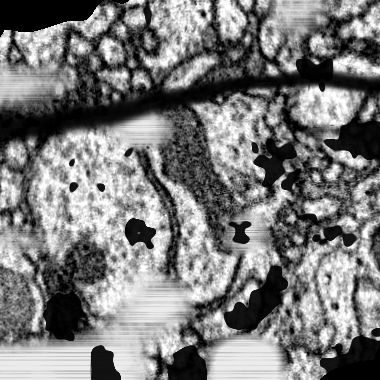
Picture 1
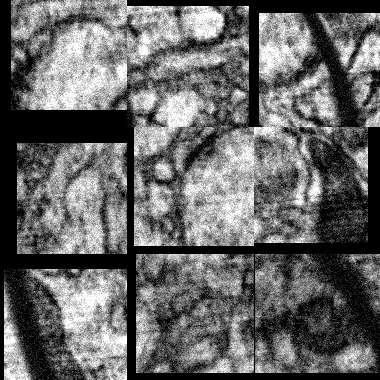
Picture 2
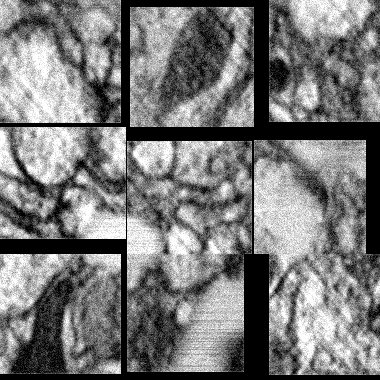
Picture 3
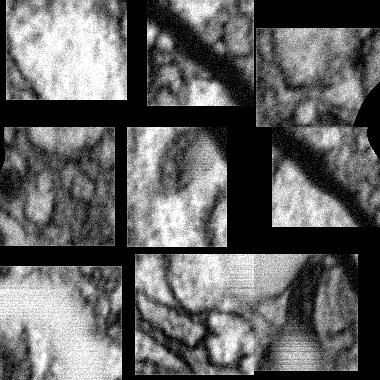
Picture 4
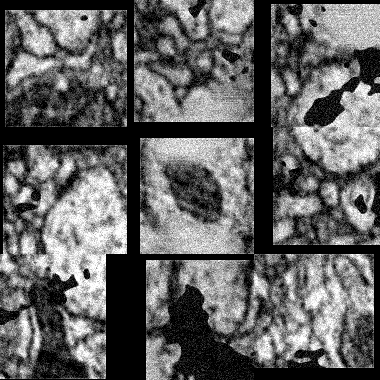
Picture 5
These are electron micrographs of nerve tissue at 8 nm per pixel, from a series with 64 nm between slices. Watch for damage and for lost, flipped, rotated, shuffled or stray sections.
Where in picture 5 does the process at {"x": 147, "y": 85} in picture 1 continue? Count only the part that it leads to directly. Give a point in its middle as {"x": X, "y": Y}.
{"x": 166, "y": 45}

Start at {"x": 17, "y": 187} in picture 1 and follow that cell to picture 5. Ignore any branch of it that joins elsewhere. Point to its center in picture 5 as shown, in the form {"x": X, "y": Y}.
{"x": 29, "y": 247}

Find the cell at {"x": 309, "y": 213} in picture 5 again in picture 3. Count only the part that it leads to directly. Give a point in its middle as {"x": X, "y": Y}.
{"x": 345, "y": 74}

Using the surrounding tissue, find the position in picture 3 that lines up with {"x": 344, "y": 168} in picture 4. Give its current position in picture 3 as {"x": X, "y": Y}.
{"x": 332, "y": 190}

